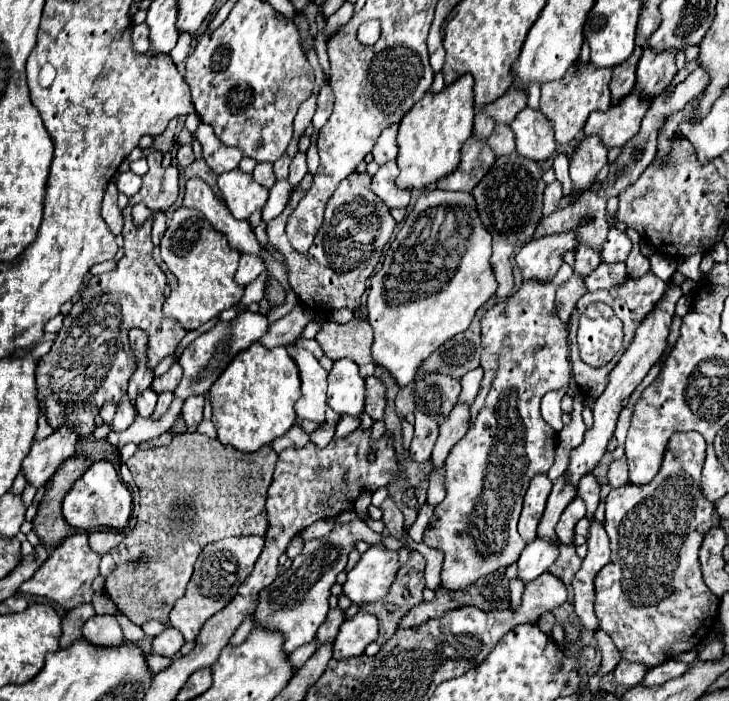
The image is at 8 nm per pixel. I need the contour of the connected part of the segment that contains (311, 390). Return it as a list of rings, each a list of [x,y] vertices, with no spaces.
[[[289,344],[289,346],[285,346],[285,350],[297,364],[299,378],[301,378],[301,394],[303,396],[295,402],[297,418],[323,424],[325,408],[327,408],[327,370],[305,348]]]

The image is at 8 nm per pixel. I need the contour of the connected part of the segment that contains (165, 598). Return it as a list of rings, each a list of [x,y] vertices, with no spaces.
[[[199,432],[177,434],[169,446],[137,450],[129,460],[127,468],[133,474],[133,482],[141,492],[137,524],[129,534],[111,550],[115,562],[115,572],[105,582],[105,592],[111,596],[119,612],[123,612],[133,624],[143,624],[147,620],[169,622],[169,612],[185,594],[185,586],[193,574],[193,564],[199,552],[209,544],[227,536],[265,536],[267,514],[265,498],[267,488],[273,478],[277,454],[271,446],[263,446],[257,452],[245,454],[233,446],[223,446],[215,438],[207,438]]]

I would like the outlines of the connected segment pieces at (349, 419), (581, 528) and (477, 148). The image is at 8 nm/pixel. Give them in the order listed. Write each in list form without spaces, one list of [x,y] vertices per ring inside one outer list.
[[[341,416],[339,424],[337,424],[335,438],[343,438],[343,436],[347,436],[349,432],[353,432],[357,428],[359,428],[359,416],[357,418],[353,418],[353,416]]]
[[[581,518],[577,522],[577,526],[575,526],[575,540],[573,540],[575,546],[587,542],[587,528],[589,528],[589,520],[587,518]]]
[[[469,136],[469,140],[463,144],[461,150],[461,164],[457,170],[443,180],[439,180],[437,188],[447,188],[447,190],[461,190],[461,192],[471,192],[483,176],[491,170],[495,164],[495,152],[487,144],[487,140],[475,140],[475,136]]]

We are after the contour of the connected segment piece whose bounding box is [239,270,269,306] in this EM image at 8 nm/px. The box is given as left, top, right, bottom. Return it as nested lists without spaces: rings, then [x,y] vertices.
[[[265,270],[263,276],[259,276],[259,280],[251,282],[245,286],[245,294],[243,294],[243,300],[239,302],[239,306],[249,306],[251,302],[259,302],[265,294],[265,284],[267,284],[267,278],[269,278],[269,272]]]

